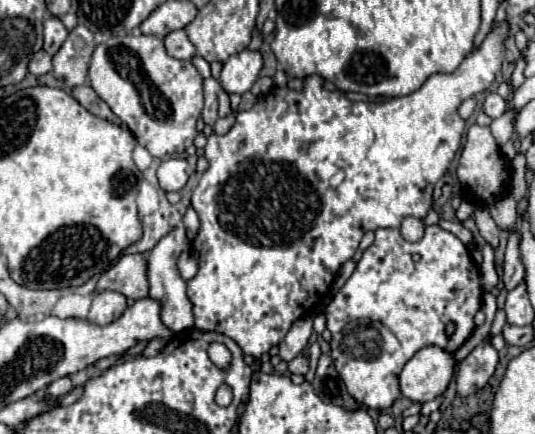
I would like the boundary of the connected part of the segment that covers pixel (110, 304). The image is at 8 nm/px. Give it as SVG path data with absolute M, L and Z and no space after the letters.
M100 292L92 296L92 306L90 306L90 314L88 314L88 322L98 324L98 326L106 326L110 322L114 322L116 318L122 316L122 312L126 310L126 298L118 292Z

